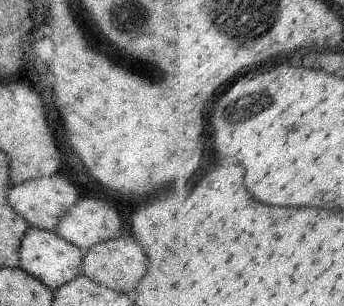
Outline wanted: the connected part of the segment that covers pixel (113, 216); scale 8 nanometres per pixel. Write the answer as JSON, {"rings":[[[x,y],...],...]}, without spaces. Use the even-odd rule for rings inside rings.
{"rings":[[[79,197],[77,203],[65,213],[56,234],[82,249],[109,241],[126,231],[119,213],[99,199]]]}

